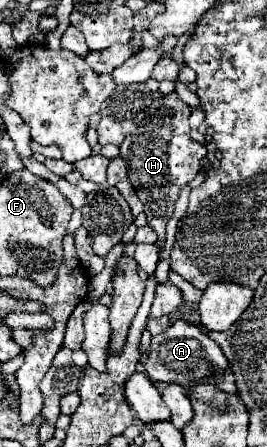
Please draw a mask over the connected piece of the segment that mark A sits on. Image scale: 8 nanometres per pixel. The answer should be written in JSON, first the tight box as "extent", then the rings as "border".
{"extent":[144,319,228,387],"border":[[[178,319],[174,325],[168,327],[168,331],[152,337],[150,345],[150,359],[144,363],[144,371],[152,381],[160,383],[178,383],[182,387],[188,387],[190,383],[198,383],[204,379],[224,379],[224,373],[220,371],[228,369],[228,359],[222,355],[222,349],[218,343],[214,343],[208,335],[204,335],[196,325]]]}

